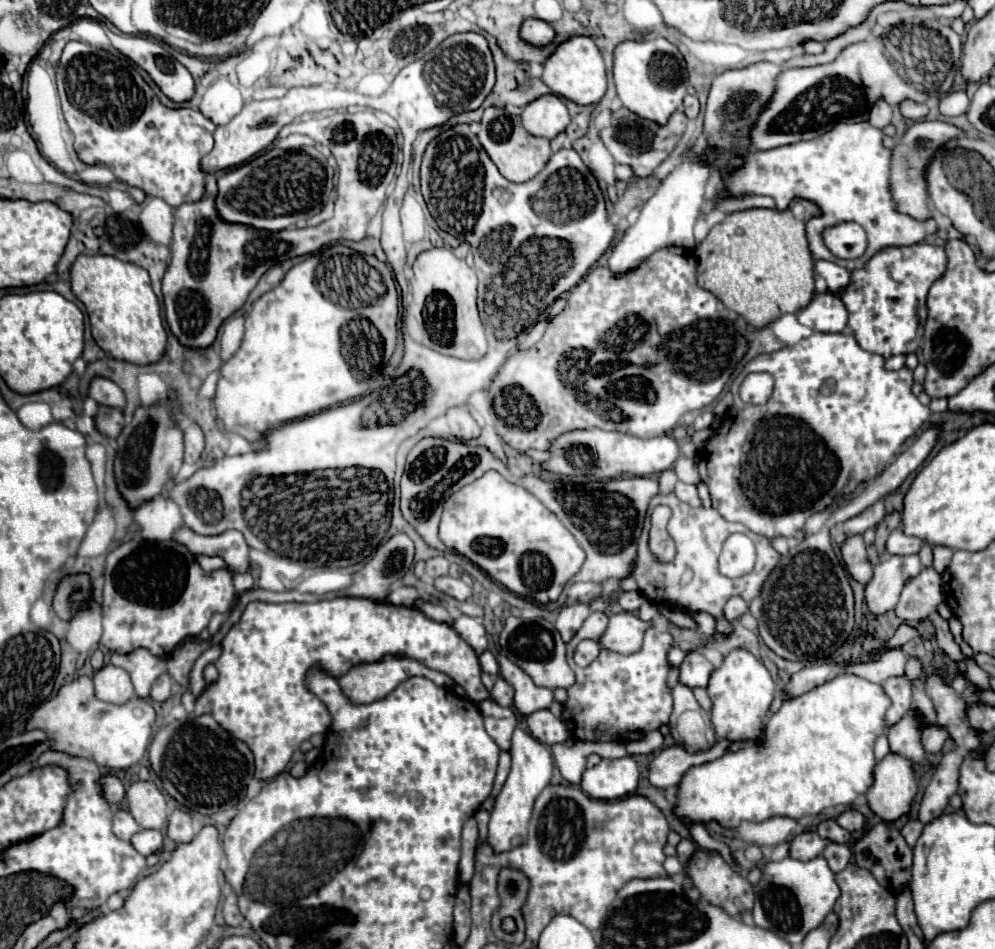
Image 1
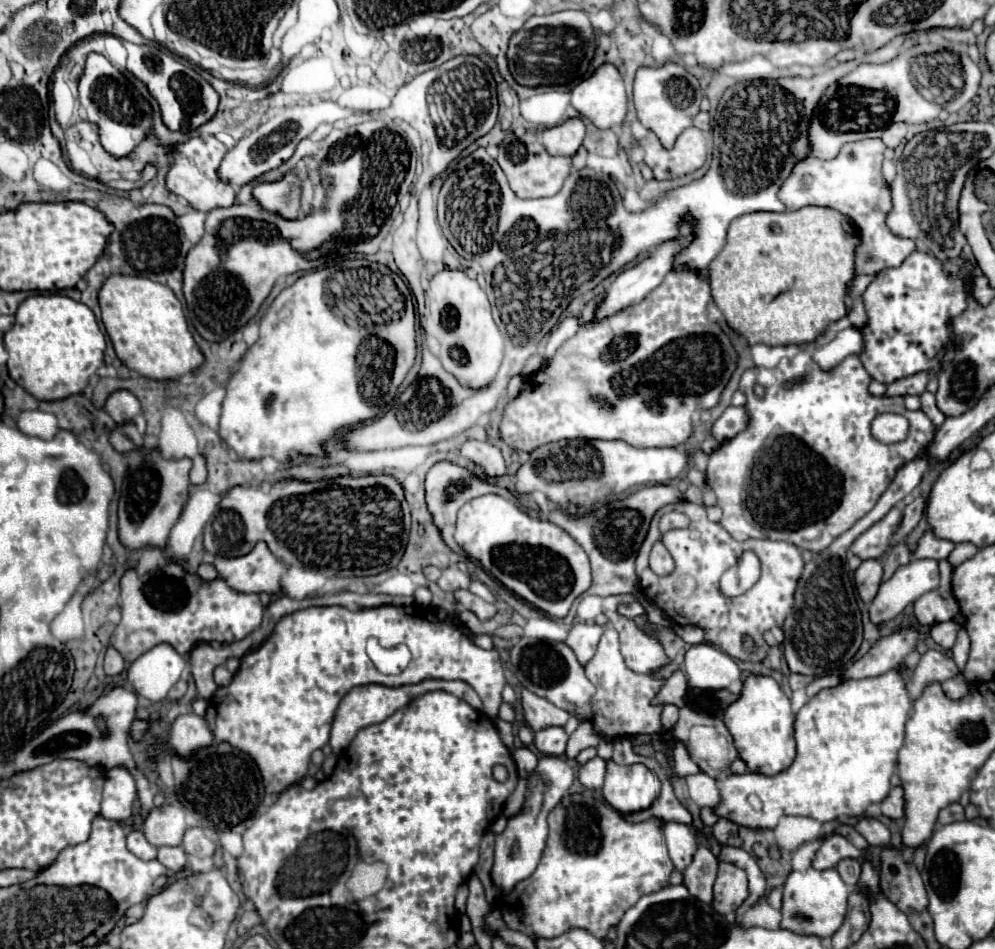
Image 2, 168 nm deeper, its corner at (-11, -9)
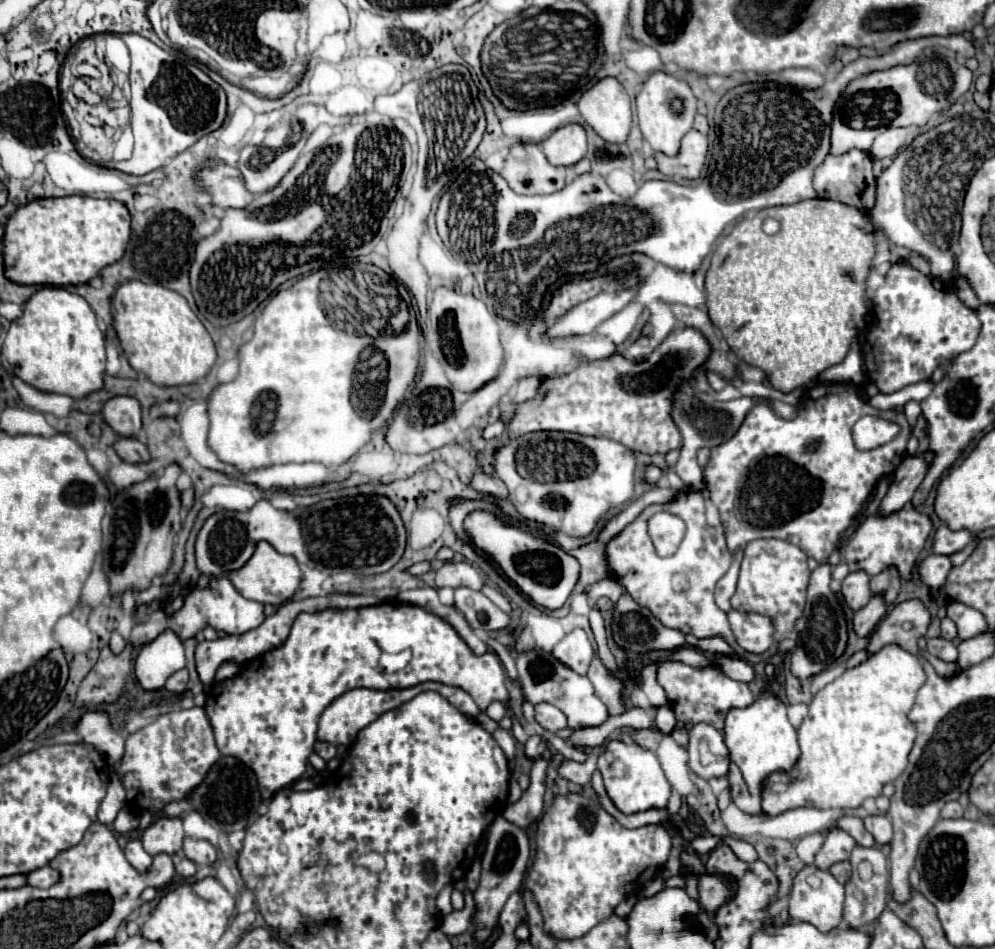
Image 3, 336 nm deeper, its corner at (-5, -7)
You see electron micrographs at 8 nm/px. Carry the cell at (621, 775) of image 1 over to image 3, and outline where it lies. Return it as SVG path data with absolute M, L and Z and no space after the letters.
M610 741L604 749L604 753L598 757L598 771L602 773L604 787L612 803L618 811L630 815L646 809L660 809L666 807L670 799L670 783L664 777L664 771L658 763L658 757L636 743L622 743L622 741Z

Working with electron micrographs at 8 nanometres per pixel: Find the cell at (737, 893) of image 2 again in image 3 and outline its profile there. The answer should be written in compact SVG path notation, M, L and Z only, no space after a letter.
M702 875L698 883L700 905L714 913L718 907L734 899L736 895L736 879L732 875Z

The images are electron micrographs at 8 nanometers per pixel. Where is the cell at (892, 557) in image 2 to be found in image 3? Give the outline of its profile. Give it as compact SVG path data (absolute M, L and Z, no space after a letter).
M894 565L886 567L882 573L874 575L870 579L870 589L872 593L882 593L886 603L892 603L900 591L900 573Z

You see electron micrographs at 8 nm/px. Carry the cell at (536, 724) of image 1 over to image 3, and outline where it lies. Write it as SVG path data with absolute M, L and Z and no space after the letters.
M532 735L532 737L526 741L526 755L528 755L528 757L538 759L546 749L548 749L548 745L546 745L546 741L544 741L540 735Z

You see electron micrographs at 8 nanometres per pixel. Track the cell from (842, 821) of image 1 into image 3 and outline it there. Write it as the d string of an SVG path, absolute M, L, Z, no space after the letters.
M870 815L864 817L864 827L868 833L872 833L874 841L878 845L886 845L892 839L892 823L884 815Z

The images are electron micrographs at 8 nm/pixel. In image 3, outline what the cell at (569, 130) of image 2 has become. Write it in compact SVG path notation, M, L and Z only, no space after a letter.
M570 123L556 129L542 141L542 151L552 165L570 167L586 155L586 131L582 125Z

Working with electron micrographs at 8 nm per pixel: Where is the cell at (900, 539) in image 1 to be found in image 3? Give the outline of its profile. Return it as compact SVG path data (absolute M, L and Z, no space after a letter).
M940 525L936 529L934 541L932 541L932 553L936 555L952 555L960 549L964 549L972 541L970 531L950 531L946 525Z

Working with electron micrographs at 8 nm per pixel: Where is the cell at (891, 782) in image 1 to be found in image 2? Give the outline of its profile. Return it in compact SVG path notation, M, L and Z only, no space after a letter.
M894 787L888 797L880 803L882 807L882 815L890 817L890 819L900 819L904 817L904 791L902 787Z

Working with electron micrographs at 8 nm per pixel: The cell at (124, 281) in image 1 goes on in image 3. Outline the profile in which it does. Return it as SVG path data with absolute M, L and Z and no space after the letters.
M138 279L120 283L112 295L112 327L116 331L116 337L120 341L120 347L126 355L130 367L136 369L138 373L144 373L156 385L166 385L166 387L188 385L196 379L206 377L206 373L216 363L214 341L206 333L200 319L188 307L188 303L182 295L178 295L176 291L166 289L162 285L156 285L156 283L148 285Z

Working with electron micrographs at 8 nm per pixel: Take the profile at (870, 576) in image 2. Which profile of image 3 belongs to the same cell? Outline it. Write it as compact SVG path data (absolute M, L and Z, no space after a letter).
M854 571L854 573L848 573L848 577L842 581L842 593L848 601L848 605L858 611L862 609L868 599L872 597L870 593L870 577L866 571Z

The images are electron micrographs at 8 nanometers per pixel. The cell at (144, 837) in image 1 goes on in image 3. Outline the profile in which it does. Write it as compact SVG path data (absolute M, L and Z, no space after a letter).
M182 853L172 855L172 861L174 861L176 871L178 871L182 877L190 877L190 875L196 873L196 865L194 865L190 859L186 859Z

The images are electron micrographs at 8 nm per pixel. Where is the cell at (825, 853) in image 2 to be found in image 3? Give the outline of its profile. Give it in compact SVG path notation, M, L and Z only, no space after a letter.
M834 827L828 835L826 835L826 841L822 845L822 849L816 853L816 859L814 859L814 865L818 869L828 869L830 865L838 863L838 861L846 861L852 853L852 849L856 847L854 839L844 833L842 829Z

